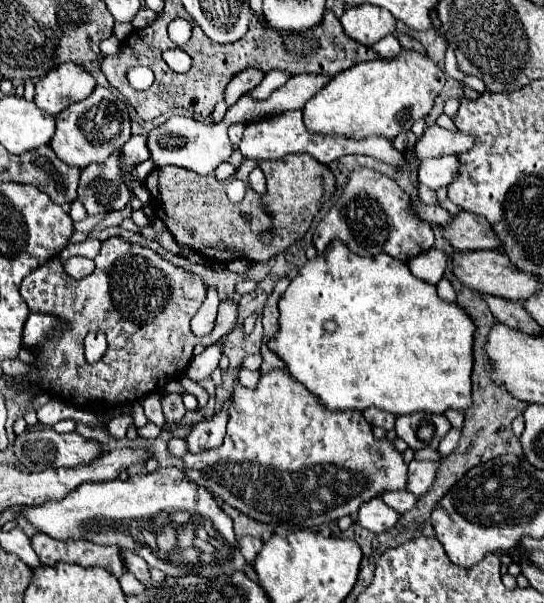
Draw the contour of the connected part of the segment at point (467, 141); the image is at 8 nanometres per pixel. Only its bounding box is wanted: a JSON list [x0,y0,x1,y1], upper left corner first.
[415,125,473,161]

